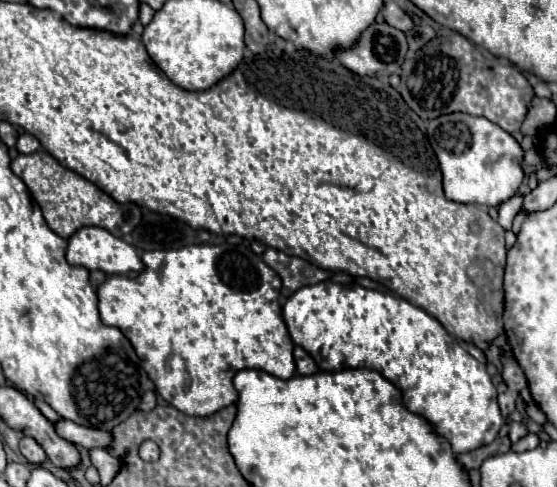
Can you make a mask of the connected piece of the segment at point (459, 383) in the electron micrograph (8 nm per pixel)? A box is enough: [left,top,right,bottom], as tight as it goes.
[282,281,504,455]

